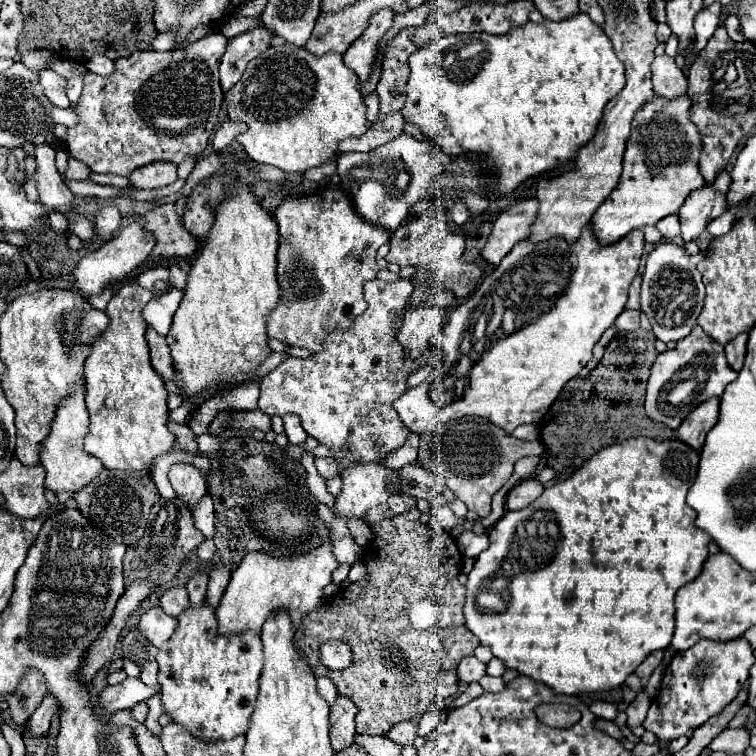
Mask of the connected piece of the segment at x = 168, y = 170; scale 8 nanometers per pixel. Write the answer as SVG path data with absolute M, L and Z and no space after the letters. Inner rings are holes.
M151 162L147 166L137 168L131 176L131 186L135 188L163 188L177 180L177 166L171 162Z

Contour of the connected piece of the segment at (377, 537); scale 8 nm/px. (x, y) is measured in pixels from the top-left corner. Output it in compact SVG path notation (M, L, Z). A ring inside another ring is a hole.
M413 508L401 516L393 516L393 518L387 518L387 520L381 520L379 524L371 526L373 530L373 540L363 548L361 552L361 562L367 566L367 576L361 580L361 582L353 582L349 584L347 588L339 590L335 596L323 600L315 610L311 610L309 614L303 616L299 628L297 628L297 646L301 648L303 652L303 658L311 664L315 676L327 676L339 690L339 694L343 694L345 698L349 698L355 706L357 706L357 732L359 734L371 734L371 736L385 736L395 724L403 722L403 720L411 720L419 714L425 714L427 708L431 706L431 702L437 700L437 694L441 694L441 698L449 698L453 694L457 694L457 688L459 688L459 678L457 678L457 666L459 662L465 658L465 656L471 656L473 650L479 646L479 638L467 630L465 626L465 618L463 618L463 608L465 608L465 586L459 584L457 576L461 572L461 552L457 548L457 542L451 538L451 534L447 534L443 528L439 526L423 526L419 522L419 510ZM329 640L341 640L341 642L347 642L353 650L353 664L345 670L339 670L339 672L333 672L333 670L327 670L321 662L319 662L319 646L329 642Z

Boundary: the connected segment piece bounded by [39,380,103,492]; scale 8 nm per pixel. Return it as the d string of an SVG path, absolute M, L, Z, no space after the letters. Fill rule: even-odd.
M83 380L75 382L75 392L71 396L67 396L65 400L61 400L55 418L51 420L51 432L41 448L41 466L47 470L47 478L45 478L45 488L59 492L59 490L67 490L67 492L75 492L79 488L83 488L85 484L89 484L101 470L103 464L99 458L89 456L83 450L83 436L87 434L87 424L89 424L89 416L87 416L87 408L85 408L85 394L87 394L87 384Z

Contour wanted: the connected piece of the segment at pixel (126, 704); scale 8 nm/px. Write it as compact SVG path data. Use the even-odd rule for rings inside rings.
M127 678L127 680L123 680L123 684L107 686L101 692L99 702L105 710L117 712L117 710L123 710L123 708L133 708L135 704L149 700L157 692L159 692L159 686L149 688L147 684L143 684L141 678Z

